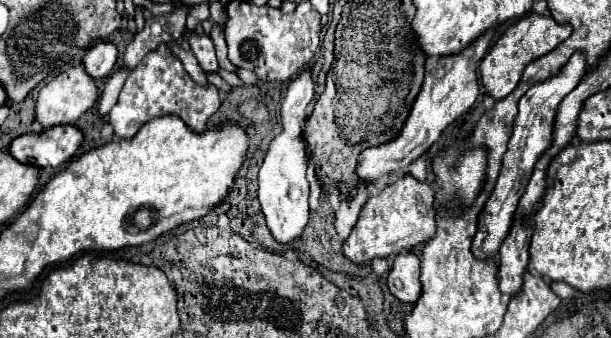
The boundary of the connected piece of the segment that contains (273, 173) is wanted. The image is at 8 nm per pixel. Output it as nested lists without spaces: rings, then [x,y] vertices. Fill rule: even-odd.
[[[301,73],[295,77],[285,93],[283,105],[281,105],[281,119],[283,119],[283,133],[277,135],[269,151],[265,155],[265,161],[259,171],[259,203],[261,211],[267,219],[267,227],[271,229],[273,237],[281,243],[293,241],[295,237],[301,235],[303,227],[307,225],[309,219],[309,181],[307,181],[307,149],[305,149],[305,139],[303,139],[303,127],[305,127],[305,117],[307,117],[307,107],[313,99],[313,81],[309,73]]]

